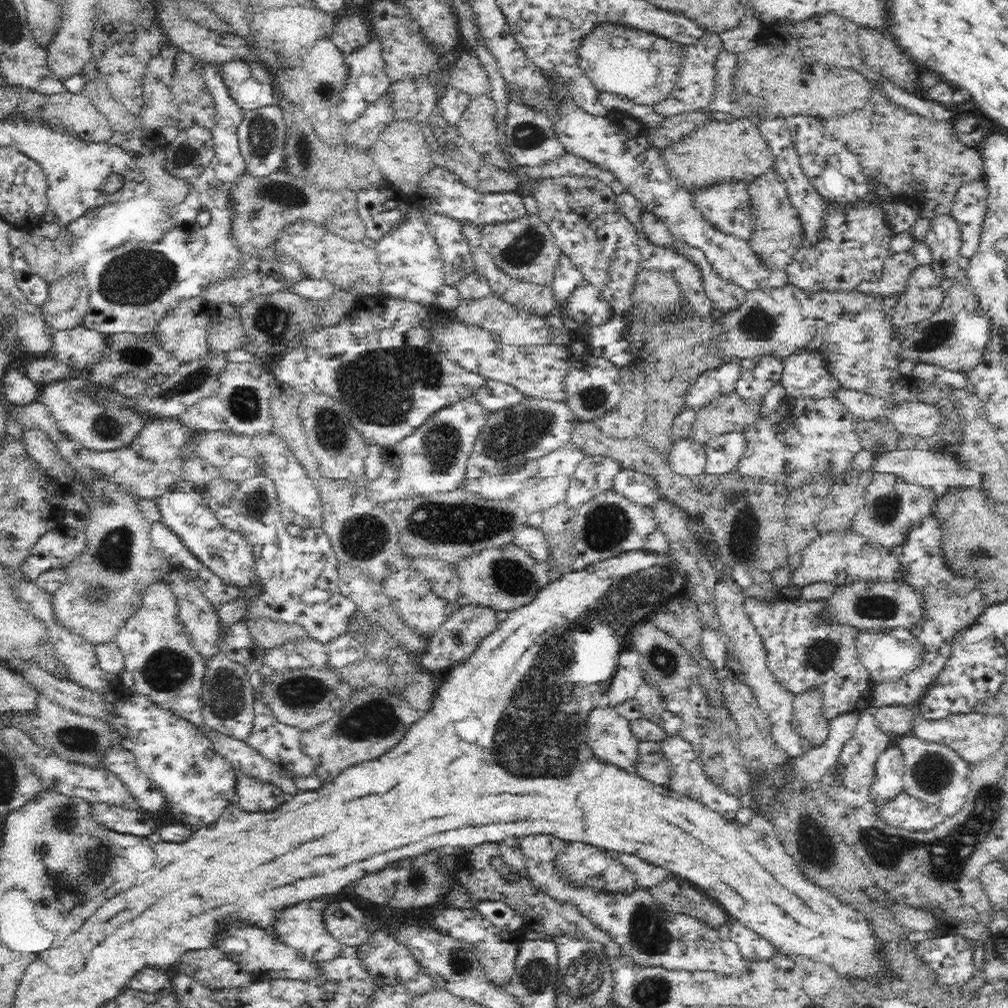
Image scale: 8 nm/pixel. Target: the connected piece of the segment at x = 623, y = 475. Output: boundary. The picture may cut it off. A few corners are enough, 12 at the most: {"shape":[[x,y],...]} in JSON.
{"shape":[[625,468],[614,490],[638,505],[666,500],[650,473]]}

